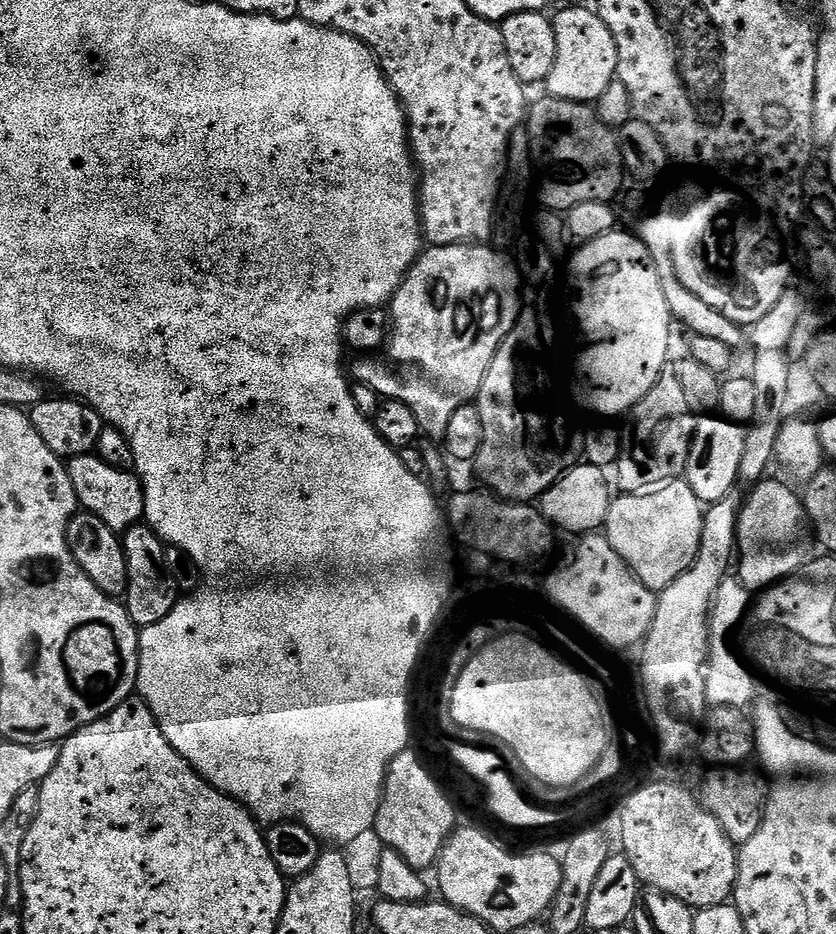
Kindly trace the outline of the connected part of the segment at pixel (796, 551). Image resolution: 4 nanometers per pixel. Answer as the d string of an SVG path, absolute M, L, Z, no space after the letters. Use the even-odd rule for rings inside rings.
M765 479L763 482L755 485L755 488L751 491L753 492L745 499L743 508L739 513L739 520L736 526L736 542L738 545L738 566L740 562L740 572L738 572L738 578L743 582L744 587L749 590L755 590L755 588L760 588L759 590L767 590L772 587L773 584L779 584L782 580L787 580L790 576L795 576L801 568L804 567L806 561L809 559L808 556L808 532L810 536L810 528L806 523L806 513L804 511L804 505L802 503L801 497L799 495L795 496L786 485L780 484L779 479Z

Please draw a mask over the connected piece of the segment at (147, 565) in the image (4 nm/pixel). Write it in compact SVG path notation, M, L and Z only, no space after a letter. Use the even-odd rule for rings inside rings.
M141 522L123 533L122 549L124 552L123 606L137 629L154 626L154 622L162 622L162 618L170 614L177 601L177 597L172 596L173 589L166 575L165 545L147 523Z

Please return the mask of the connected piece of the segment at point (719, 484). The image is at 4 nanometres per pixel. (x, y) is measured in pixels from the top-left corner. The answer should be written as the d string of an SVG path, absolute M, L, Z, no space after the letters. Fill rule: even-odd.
M708 414L696 425L696 433L692 436L692 445L688 455L688 467L686 479L690 490L700 500L700 503L709 506L716 504L720 499L726 497L732 488L737 487L740 478L740 467L742 466L742 450L744 449L745 429L732 420L726 420L716 414Z

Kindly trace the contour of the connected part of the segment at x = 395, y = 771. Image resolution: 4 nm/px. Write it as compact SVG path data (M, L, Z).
M400 755L391 771L384 806L376 812L374 836L399 854L412 869L431 869L432 856L435 856L440 840L444 840L444 833L452 822L452 812L449 812L452 800L438 785L429 783L413 756Z

